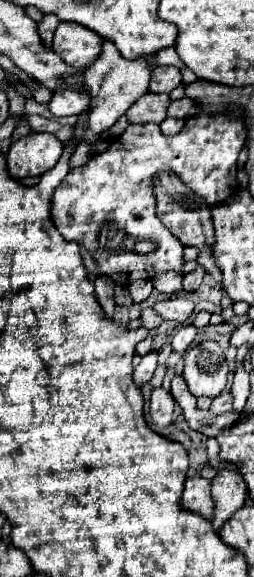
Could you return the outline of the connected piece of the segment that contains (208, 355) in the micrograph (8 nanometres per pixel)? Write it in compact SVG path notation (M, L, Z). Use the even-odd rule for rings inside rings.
M212 340L202 342L196 348L188 348L182 376L196 398L216 398L224 390L228 378L224 352L218 350L218 344Z

